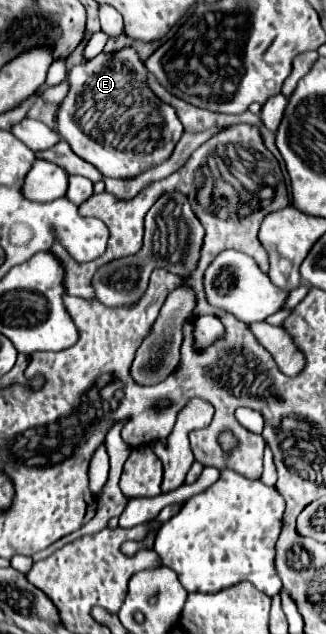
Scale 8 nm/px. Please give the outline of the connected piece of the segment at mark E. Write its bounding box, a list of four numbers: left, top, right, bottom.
[57,48,183,178]

